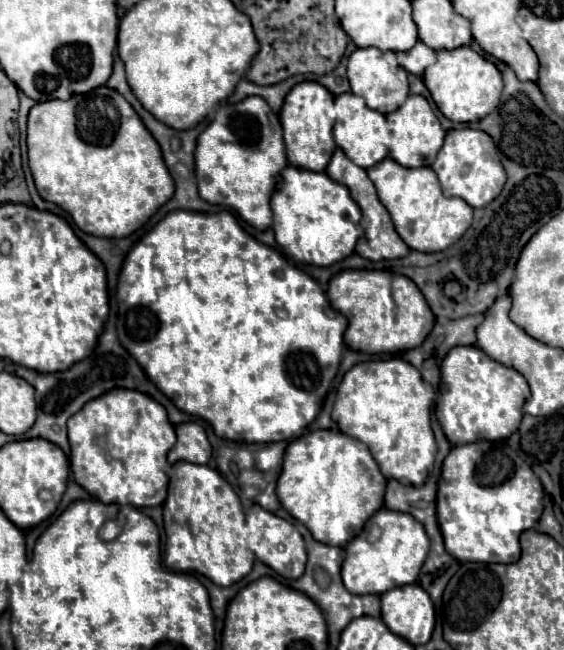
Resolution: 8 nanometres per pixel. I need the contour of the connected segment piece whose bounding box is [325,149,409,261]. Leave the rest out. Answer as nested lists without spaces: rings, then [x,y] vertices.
[[[335,149],[325,173],[335,179],[337,183],[343,183],[345,187],[349,187],[351,191],[351,197],[357,201],[357,205],[361,207],[361,227],[363,227],[363,235],[359,237],[357,245],[355,245],[355,253],[365,257],[365,259],[371,259],[371,261],[379,261],[379,259],[399,259],[399,257],[405,257],[409,253],[409,247],[405,245],[405,241],[397,235],[393,223],[391,223],[391,217],[387,213],[387,209],[383,207],[383,203],[379,201],[377,197],[377,191],[375,191],[375,185],[373,181],[369,179],[367,171],[359,165],[355,165],[341,149]]]

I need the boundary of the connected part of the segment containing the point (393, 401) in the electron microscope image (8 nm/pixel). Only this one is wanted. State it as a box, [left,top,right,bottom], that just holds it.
[331,357,437,485]

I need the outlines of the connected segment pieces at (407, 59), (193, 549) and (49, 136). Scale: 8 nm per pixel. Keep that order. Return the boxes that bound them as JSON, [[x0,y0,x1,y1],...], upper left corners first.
[[397,41,435,75],[163,461,255,587],[27,85,173,237]]

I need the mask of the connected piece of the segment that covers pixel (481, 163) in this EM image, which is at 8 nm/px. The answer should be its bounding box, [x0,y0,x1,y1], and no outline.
[431,127,505,207]

